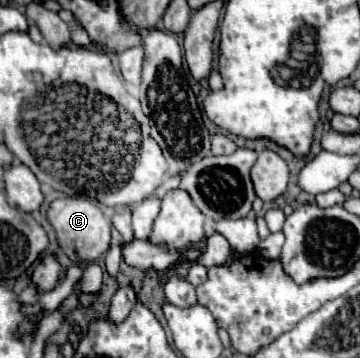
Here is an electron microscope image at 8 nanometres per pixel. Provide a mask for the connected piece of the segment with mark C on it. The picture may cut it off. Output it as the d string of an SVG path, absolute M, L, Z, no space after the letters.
M83 196L53 200L51 208L47 212L47 220L53 226L53 230L57 232L57 242L61 246L61 250L77 266L87 266L89 262L99 260L109 250L111 222L95 204L91 204Z

